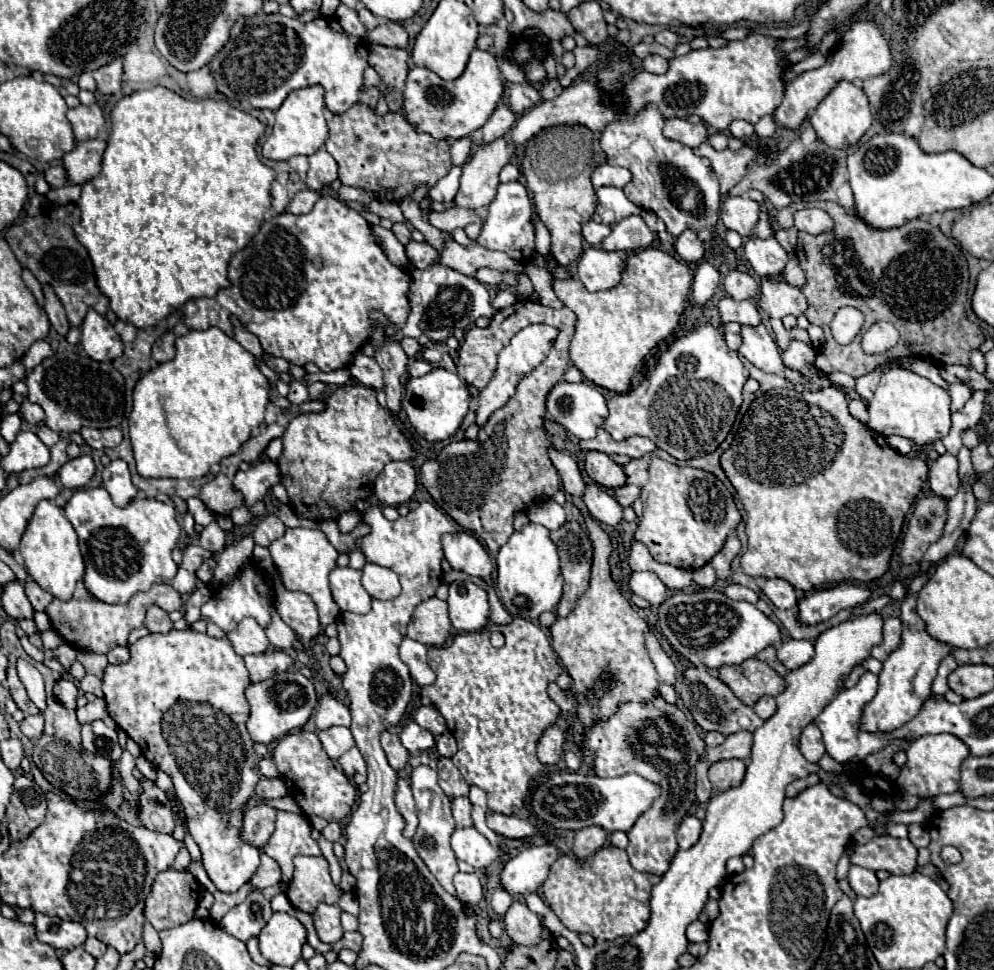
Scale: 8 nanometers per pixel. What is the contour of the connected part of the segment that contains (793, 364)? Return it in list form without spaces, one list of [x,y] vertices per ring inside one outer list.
[[[794,340],[790,344],[790,348],[786,352],[782,352],[782,358],[786,362],[788,368],[796,370],[796,372],[802,372],[806,378],[830,378],[828,374],[824,372],[818,372],[814,368],[814,356],[816,356],[816,350],[812,344],[804,344],[804,342],[798,342]]]

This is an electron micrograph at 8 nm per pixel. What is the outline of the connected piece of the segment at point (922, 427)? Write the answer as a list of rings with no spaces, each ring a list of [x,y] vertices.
[[[892,368],[882,378],[868,404],[870,420],[868,426],[884,436],[904,436],[914,440],[918,446],[932,444],[950,432],[950,394],[942,386],[922,378],[904,368]]]

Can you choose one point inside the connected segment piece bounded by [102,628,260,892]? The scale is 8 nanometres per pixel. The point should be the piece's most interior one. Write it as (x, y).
(205, 749)

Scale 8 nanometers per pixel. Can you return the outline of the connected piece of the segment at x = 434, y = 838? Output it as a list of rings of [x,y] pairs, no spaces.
[[[418,766],[410,774],[410,784],[416,800],[416,810],[418,810],[418,830],[414,836],[414,848],[428,866],[428,870],[436,876],[436,880],[442,884],[442,888],[450,894],[456,894],[452,878],[458,872],[456,866],[456,856],[450,848],[450,834],[454,832],[454,820],[452,820],[452,808],[450,808],[450,798],[444,794],[444,790],[438,784],[438,774],[430,766]]]

